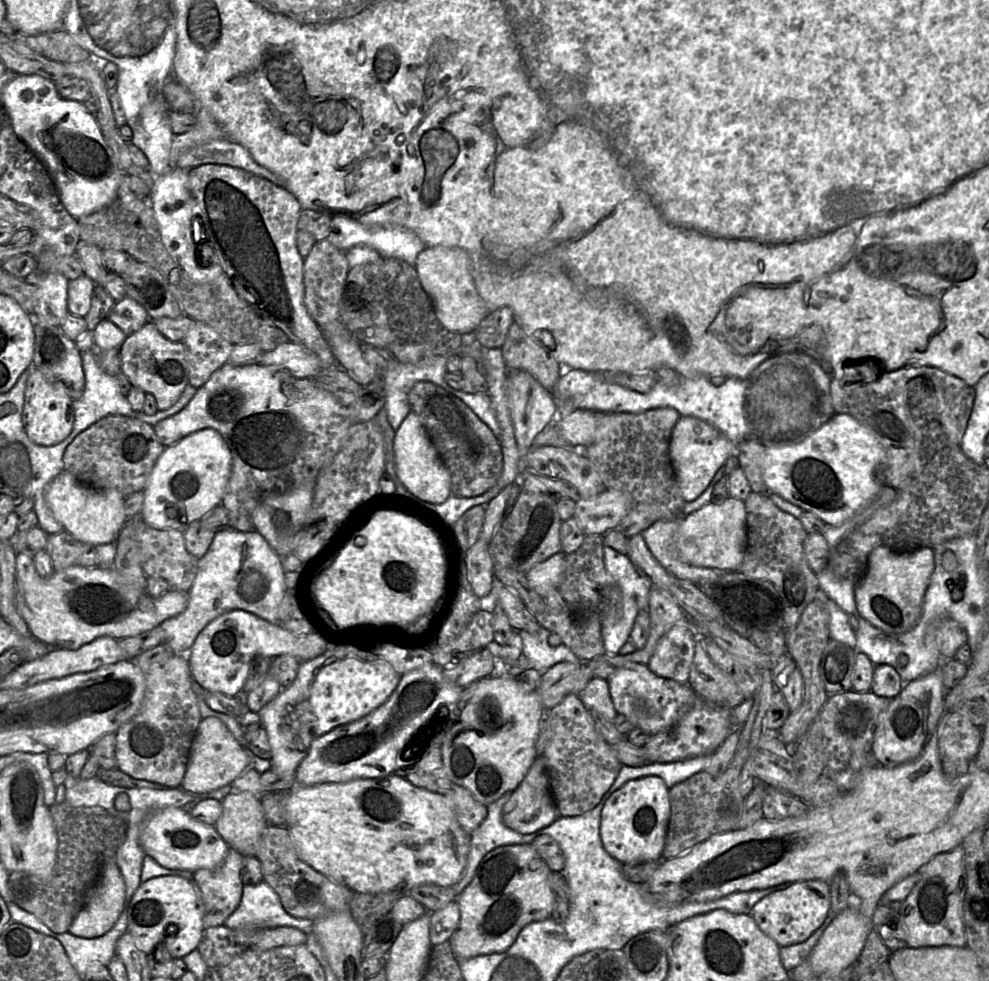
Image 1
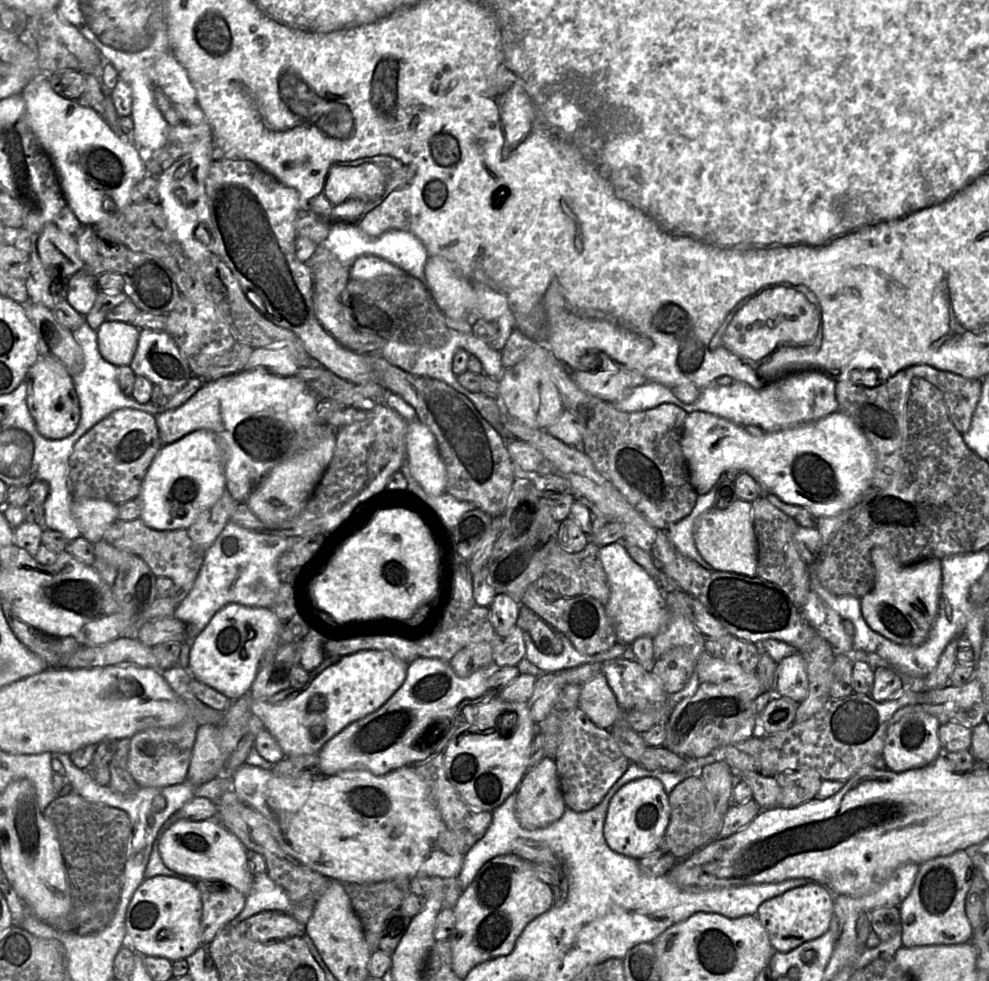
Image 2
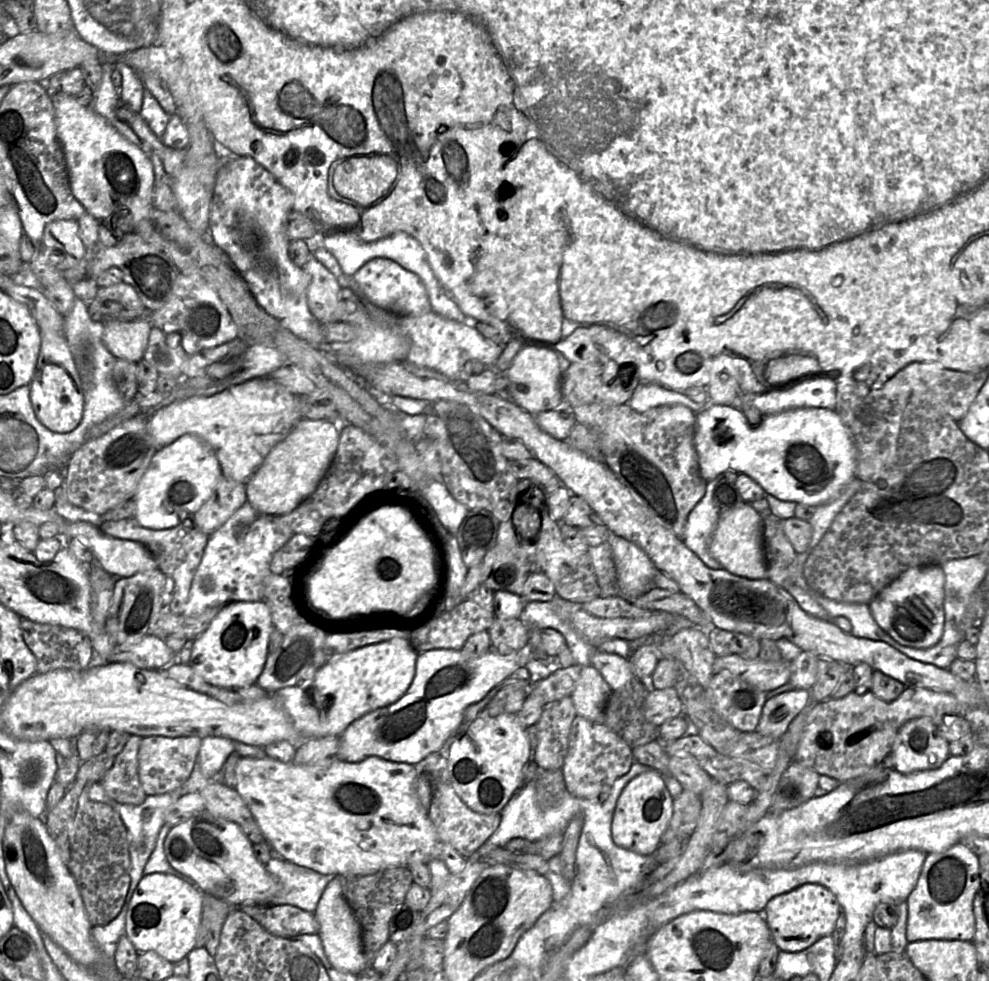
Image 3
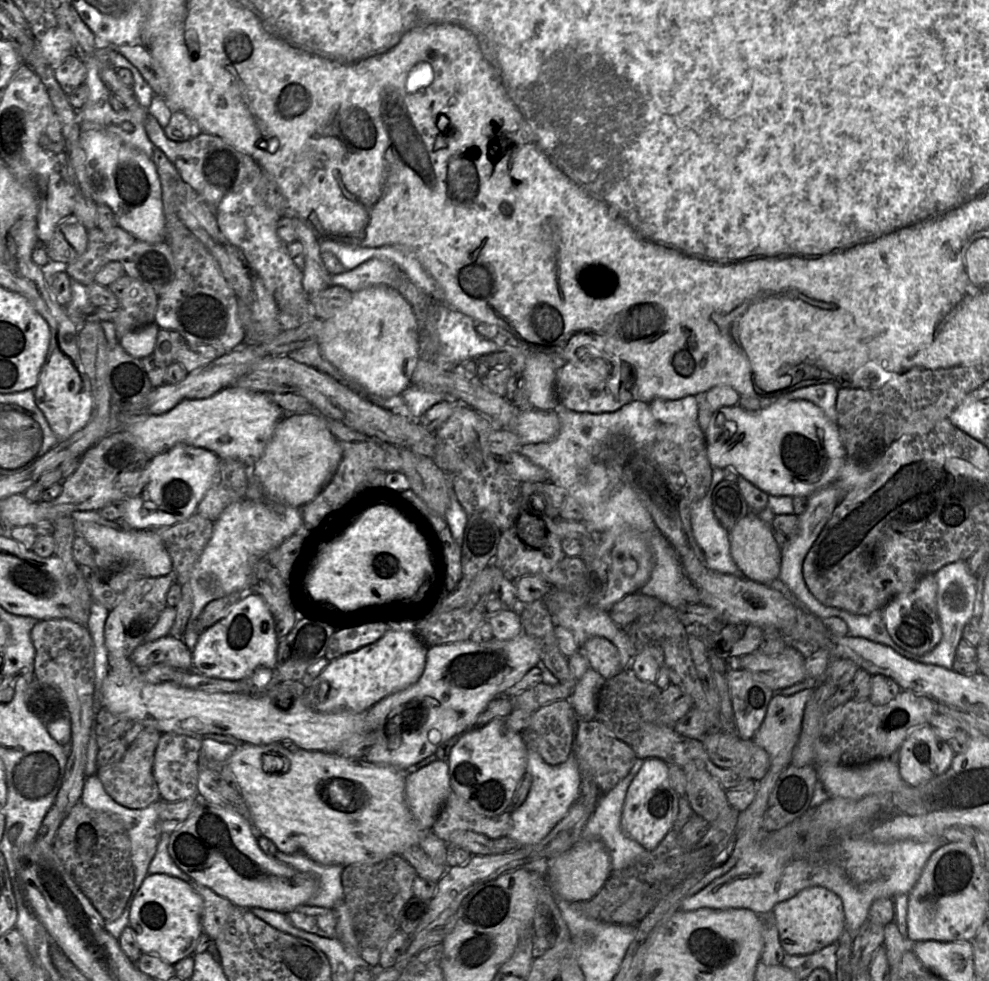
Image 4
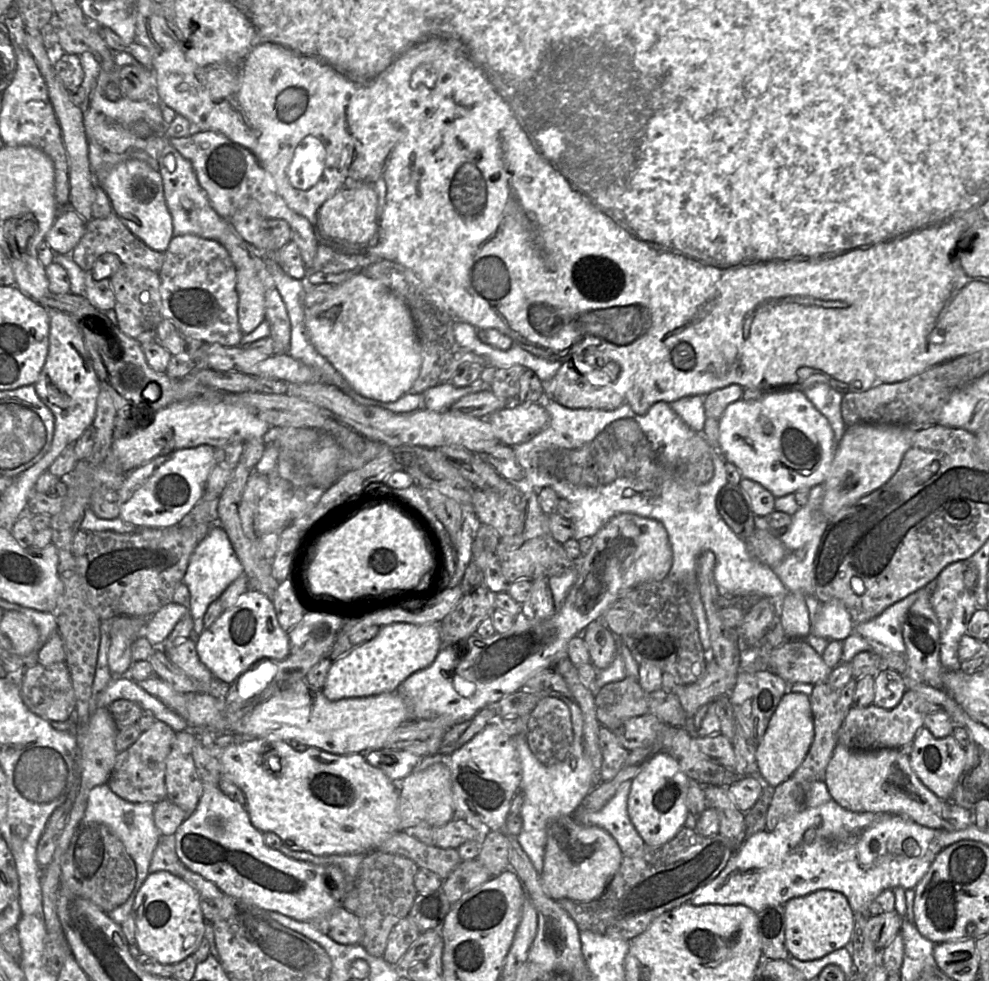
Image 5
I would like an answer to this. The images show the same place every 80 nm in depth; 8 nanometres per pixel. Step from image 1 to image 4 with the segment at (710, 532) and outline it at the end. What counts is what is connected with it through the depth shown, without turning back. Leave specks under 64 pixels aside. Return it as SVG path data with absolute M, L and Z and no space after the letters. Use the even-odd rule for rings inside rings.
M751 512L729 530L730 552L746 578L767 584L779 577L782 547L777 543L772 528L757 513Z

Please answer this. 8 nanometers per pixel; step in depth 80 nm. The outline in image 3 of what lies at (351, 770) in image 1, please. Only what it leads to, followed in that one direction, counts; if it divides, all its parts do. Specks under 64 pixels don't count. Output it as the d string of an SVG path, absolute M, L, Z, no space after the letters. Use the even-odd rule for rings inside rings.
M528 643L527 647L508 655L501 655L490 649L477 658L468 657L460 650L452 649L432 649L418 653L415 675L406 693L397 701L374 710L350 724L339 735L336 758L348 763L358 763L369 757L376 757L395 763L417 764L437 752L448 739L461 731L464 712L469 706L481 701L517 669L525 667L532 657Z

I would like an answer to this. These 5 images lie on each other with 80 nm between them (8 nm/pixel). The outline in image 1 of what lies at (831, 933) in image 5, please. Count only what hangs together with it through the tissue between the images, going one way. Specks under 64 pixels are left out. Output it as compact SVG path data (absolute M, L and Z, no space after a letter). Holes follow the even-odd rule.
M797 881L788 888L772 893L752 908L750 915L759 929L779 947L799 944L824 923L831 907L828 884L823 881Z

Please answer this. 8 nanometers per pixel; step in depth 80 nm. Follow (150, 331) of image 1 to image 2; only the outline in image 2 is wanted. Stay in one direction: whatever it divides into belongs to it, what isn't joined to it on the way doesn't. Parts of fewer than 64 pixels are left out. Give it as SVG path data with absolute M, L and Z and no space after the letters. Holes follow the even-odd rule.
M140 329L138 344L129 365L136 376L144 376L160 387L167 399L175 395L192 377L190 366L174 338L165 331Z

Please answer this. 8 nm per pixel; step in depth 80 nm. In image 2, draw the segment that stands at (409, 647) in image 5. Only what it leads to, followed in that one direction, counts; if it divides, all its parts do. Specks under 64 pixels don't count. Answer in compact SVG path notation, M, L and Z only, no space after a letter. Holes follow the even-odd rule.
M365 650L341 657L327 657L320 666L309 672L309 679L302 688L290 687L264 700L250 700L250 710L277 741L285 757L318 753L348 725L382 707L404 683L407 668L407 663L389 651Z

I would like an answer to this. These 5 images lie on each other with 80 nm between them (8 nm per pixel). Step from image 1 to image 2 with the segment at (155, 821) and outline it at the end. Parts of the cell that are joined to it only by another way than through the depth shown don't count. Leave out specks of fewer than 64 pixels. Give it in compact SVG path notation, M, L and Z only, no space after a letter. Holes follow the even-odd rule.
M217 818L176 820L158 838L158 849L163 863L177 873L191 876L197 881L212 881L222 887L232 886L244 895L251 889L254 875L248 866L248 851Z

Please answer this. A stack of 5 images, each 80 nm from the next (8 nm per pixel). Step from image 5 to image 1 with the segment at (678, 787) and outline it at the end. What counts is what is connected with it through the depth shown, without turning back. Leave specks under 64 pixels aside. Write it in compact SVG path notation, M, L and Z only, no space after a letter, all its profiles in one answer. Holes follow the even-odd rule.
M657 776L630 780L605 803L600 822L600 837L605 850L621 864L662 859L669 818L669 789Z

